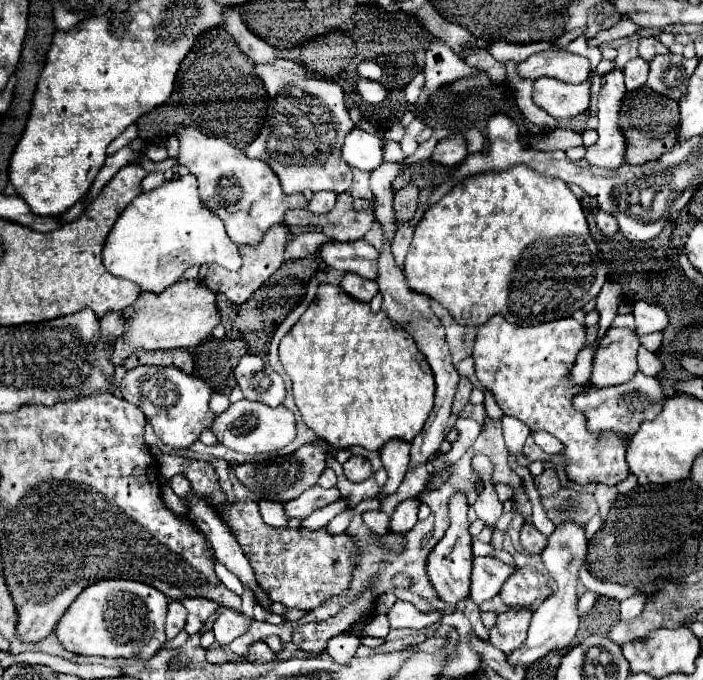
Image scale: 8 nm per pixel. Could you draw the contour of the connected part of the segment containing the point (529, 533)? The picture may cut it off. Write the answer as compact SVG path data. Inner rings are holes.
M523 525L521 529L521 545L527 553L541 553L547 545L547 537L539 533L533 525Z

